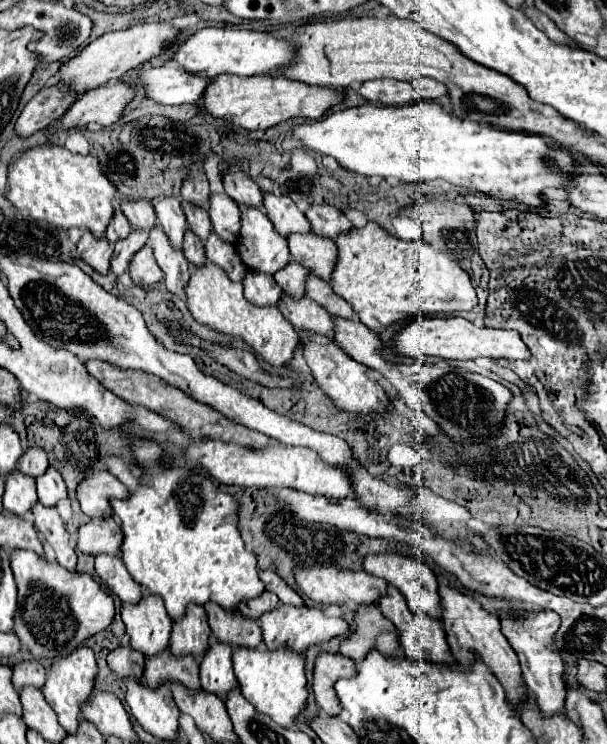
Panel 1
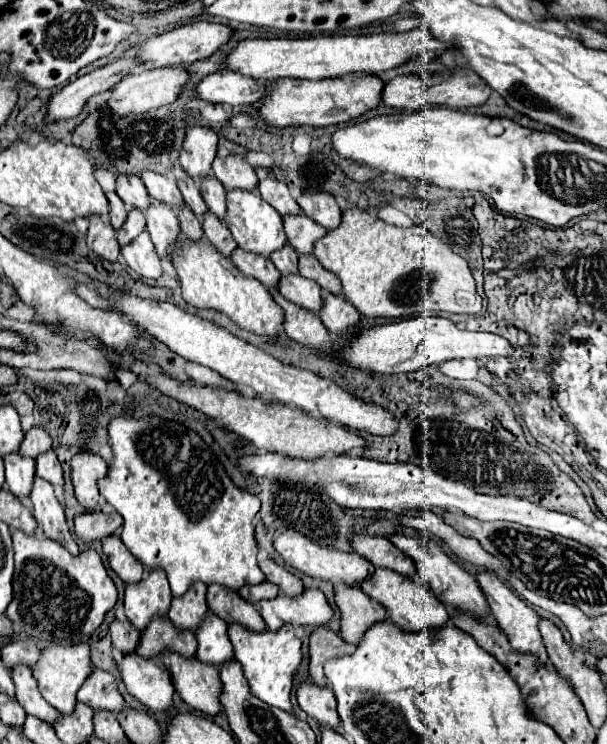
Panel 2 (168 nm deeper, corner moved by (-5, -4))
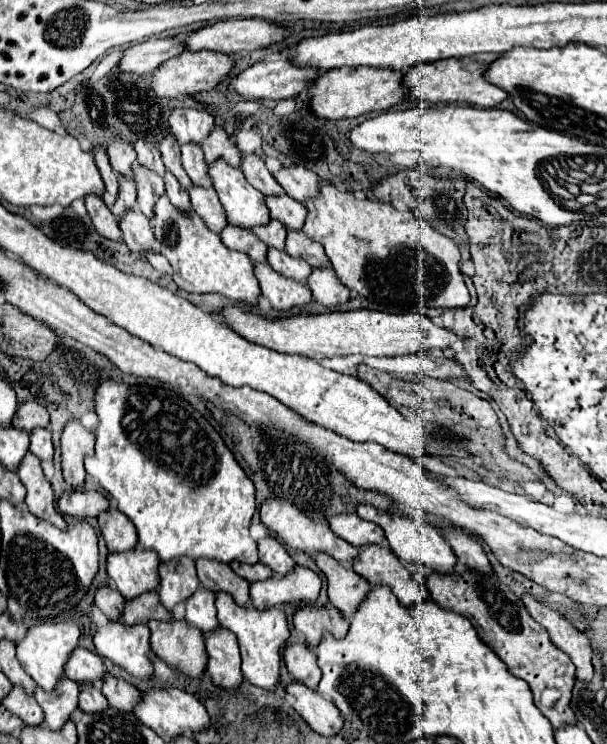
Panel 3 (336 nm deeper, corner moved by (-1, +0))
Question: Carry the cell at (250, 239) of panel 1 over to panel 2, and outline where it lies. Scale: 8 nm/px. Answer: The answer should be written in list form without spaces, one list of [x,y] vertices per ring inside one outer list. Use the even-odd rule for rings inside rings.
[[[227,190],[227,216],[225,216],[225,224],[231,230],[237,246],[251,250],[255,254],[261,254],[265,258],[269,258],[271,252],[279,250],[281,246],[287,244],[285,232],[283,232],[283,222],[281,222],[281,214],[261,198],[261,194],[257,192],[249,192],[249,190]]]

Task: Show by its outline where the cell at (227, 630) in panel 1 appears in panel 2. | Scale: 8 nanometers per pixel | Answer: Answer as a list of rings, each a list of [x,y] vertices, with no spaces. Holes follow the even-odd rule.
[[[209,586],[207,588],[207,604],[213,614],[223,618],[225,622],[239,622],[249,630],[263,632],[265,622],[257,608],[251,602],[245,602],[239,592],[225,590],[225,586]]]

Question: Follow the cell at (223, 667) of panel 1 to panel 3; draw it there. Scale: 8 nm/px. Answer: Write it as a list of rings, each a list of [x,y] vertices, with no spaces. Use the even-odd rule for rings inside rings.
[[[203,586],[189,598],[187,602],[187,616],[185,622],[189,626],[199,628],[205,636],[219,628],[217,622],[217,608],[215,608],[215,594],[211,590],[203,590]]]

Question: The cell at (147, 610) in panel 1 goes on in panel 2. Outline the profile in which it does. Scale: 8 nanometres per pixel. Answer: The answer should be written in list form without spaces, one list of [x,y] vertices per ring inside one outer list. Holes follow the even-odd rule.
[[[147,570],[145,578],[141,582],[125,584],[125,616],[139,630],[143,630],[151,622],[153,616],[165,616],[171,606],[171,600],[173,600],[173,594],[169,590],[169,582],[167,582],[163,570]]]

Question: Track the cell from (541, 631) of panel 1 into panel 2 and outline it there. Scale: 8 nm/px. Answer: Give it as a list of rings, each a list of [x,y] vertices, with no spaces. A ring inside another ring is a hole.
[[[489,570],[485,572],[479,572],[477,574],[477,582],[487,598],[487,604],[491,608],[491,614],[497,618],[499,626],[503,628],[503,632],[509,636],[509,642],[515,650],[521,650],[521,652],[531,652],[535,654],[541,662],[547,662],[547,652],[545,652],[545,646],[543,646],[543,640],[541,640],[541,634],[537,630],[537,624],[539,624],[539,614],[531,608],[527,608],[527,604],[501,580],[497,578],[497,574],[489,574]]]

